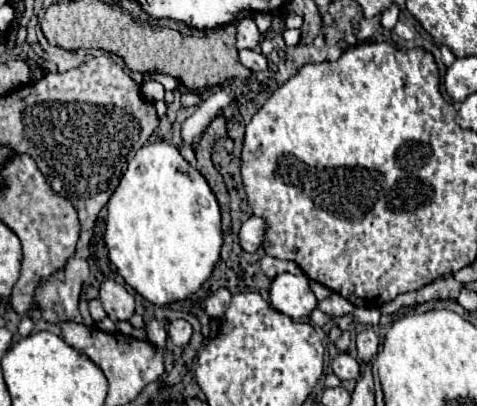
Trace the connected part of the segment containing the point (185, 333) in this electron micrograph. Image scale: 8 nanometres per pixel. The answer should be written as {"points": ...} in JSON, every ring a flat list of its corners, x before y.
{"points":[[176,319,168,327,168,335,170,335,174,345,186,345,190,341,190,337,192,337,192,325,188,321,184,321,184,319]]}

